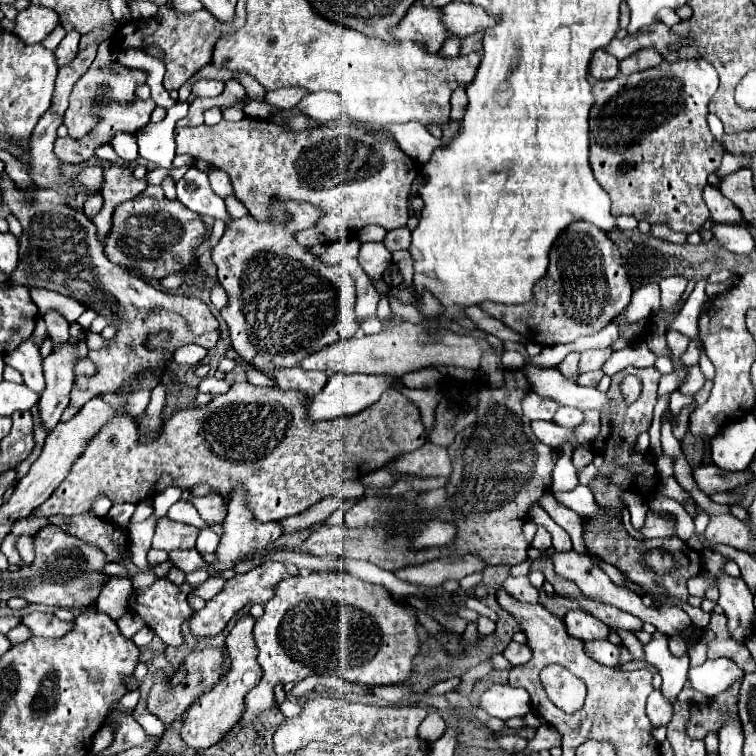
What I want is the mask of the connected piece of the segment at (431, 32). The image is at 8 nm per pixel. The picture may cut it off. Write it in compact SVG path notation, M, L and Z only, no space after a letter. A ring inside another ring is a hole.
M414 2L404 20L400 20L398 26L392 26L390 36L396 40L412 40L438 52L448 38L448 32L442 26L438 8L424 8L420 2Z

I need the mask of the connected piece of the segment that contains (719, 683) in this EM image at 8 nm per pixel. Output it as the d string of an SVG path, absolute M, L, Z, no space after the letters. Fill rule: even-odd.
M728 658L708 660L702 666L696 666L688 672L692 688L706 694L708 698L714 698L716 694L720 694L720 690L728 690L732 682L740 682L742 678L744 672Z

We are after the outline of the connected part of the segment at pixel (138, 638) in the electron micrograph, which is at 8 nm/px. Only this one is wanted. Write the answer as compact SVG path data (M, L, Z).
M145 626L134 635L132 640L137 647L143 647L149 644L154 636L155 636L154 630L148 628L148 626Z

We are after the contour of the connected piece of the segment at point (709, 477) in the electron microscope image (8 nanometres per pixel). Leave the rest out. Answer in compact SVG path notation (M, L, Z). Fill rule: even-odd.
M704 464L700 468L694 468L694 480L698 482L700 490L708 496L716 492L728 492L738 486L750 484L754 480L752 470L742 470L742 472L724 472L716 468L714 464Z

